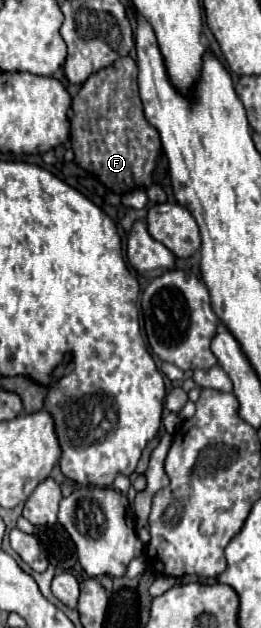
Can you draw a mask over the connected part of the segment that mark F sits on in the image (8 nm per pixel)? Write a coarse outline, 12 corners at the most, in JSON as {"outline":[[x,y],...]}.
{"outline":[[137,64],[89,76],[71,106],[75,162],[115,194],[151,186],[159,132]]}

